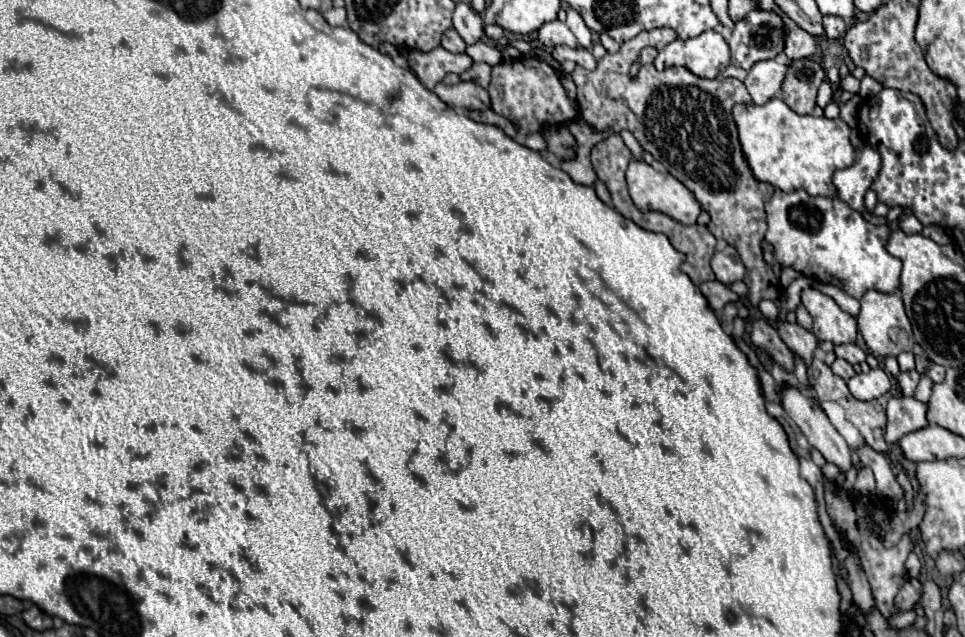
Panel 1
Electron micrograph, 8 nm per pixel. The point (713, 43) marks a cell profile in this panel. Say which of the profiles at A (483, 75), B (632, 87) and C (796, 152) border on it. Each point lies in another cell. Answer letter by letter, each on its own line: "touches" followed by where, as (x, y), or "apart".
A: apart
B: touches (702, 77)
C: apart

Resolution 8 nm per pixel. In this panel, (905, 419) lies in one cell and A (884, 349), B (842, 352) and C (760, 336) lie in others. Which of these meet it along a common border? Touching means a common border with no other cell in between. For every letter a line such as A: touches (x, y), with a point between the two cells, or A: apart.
A: apart
B: apart
C: apart

